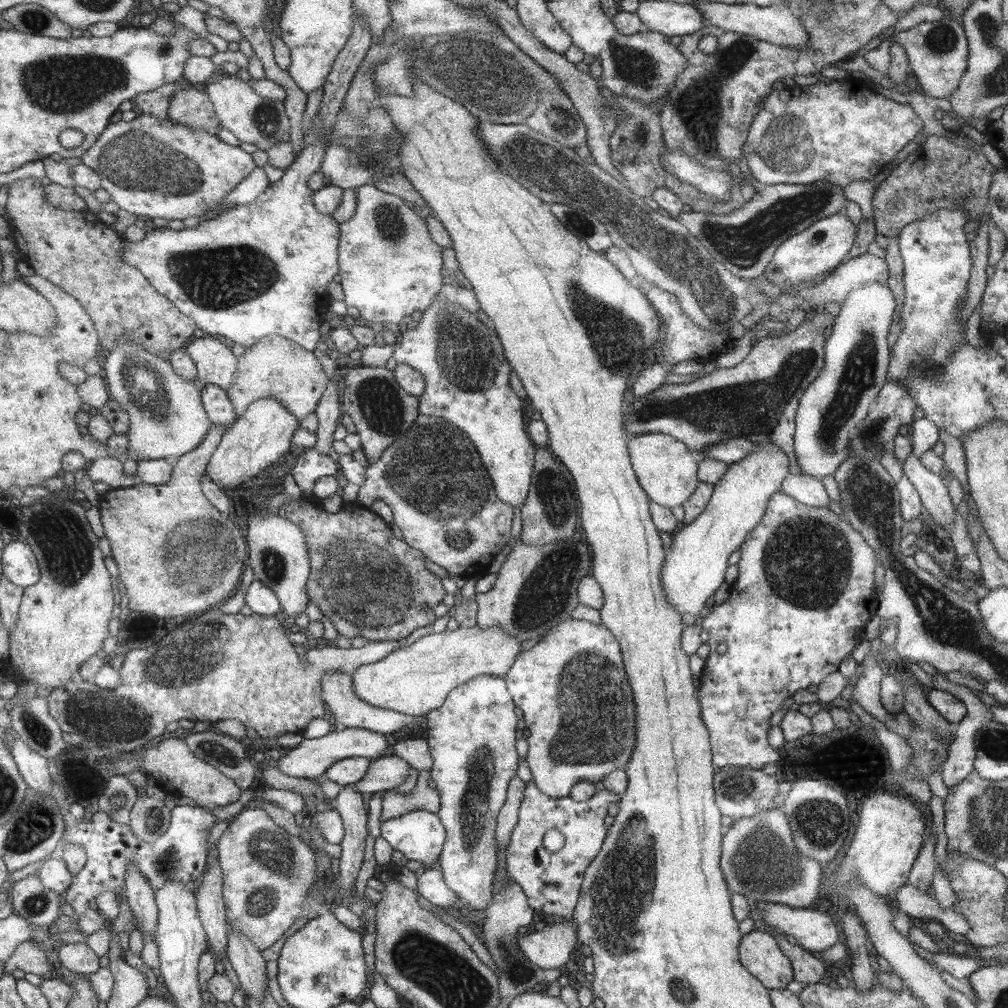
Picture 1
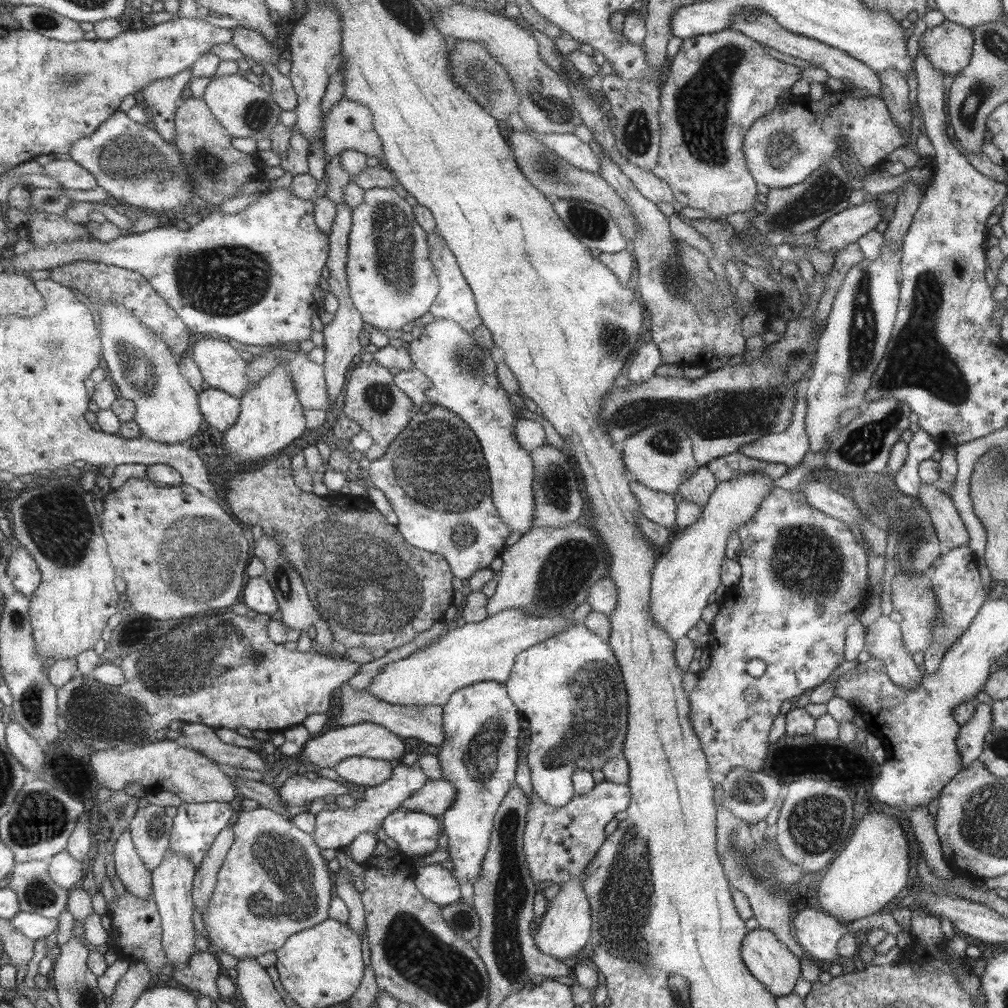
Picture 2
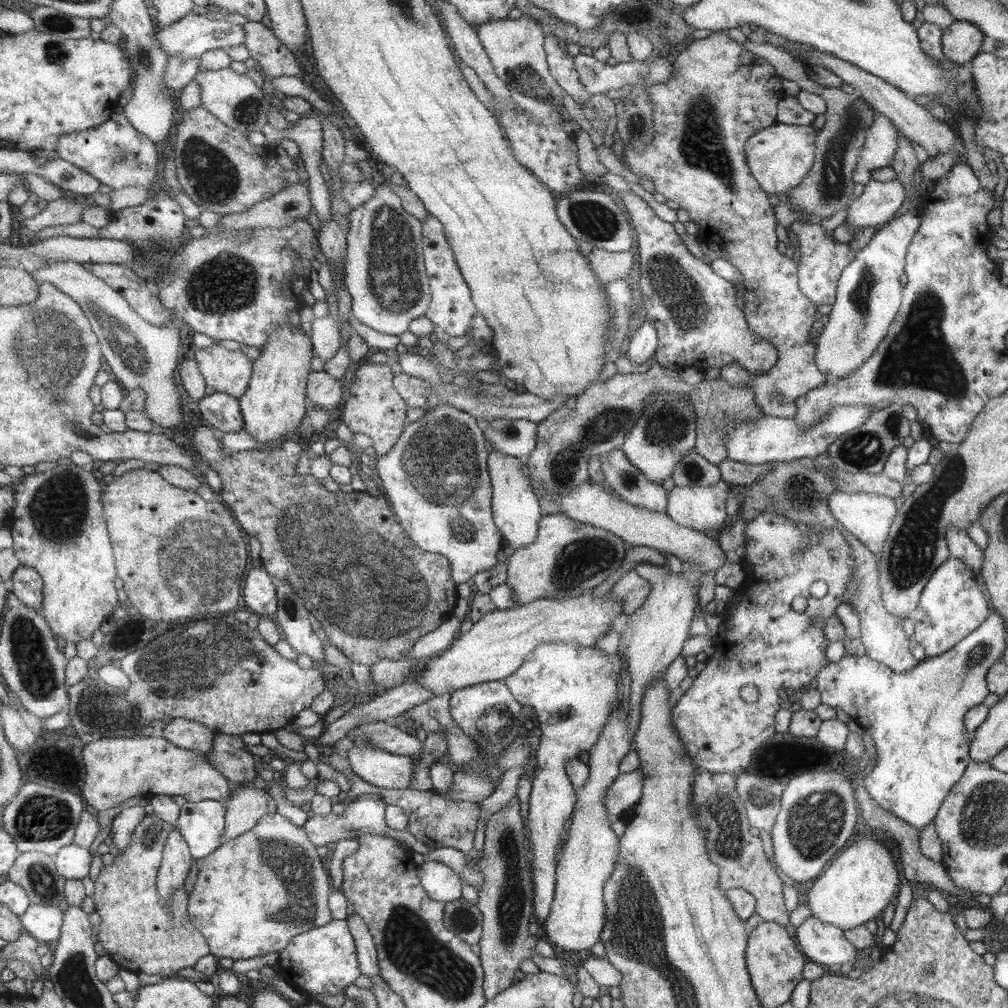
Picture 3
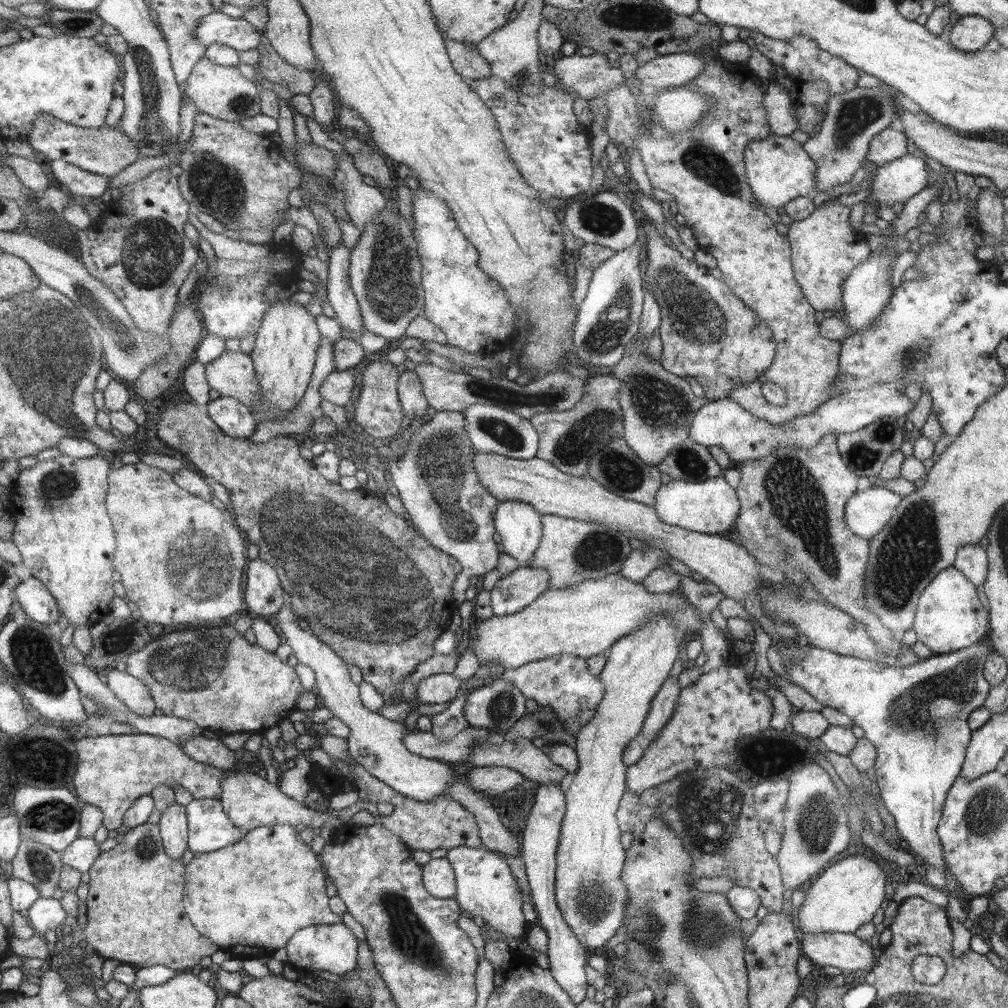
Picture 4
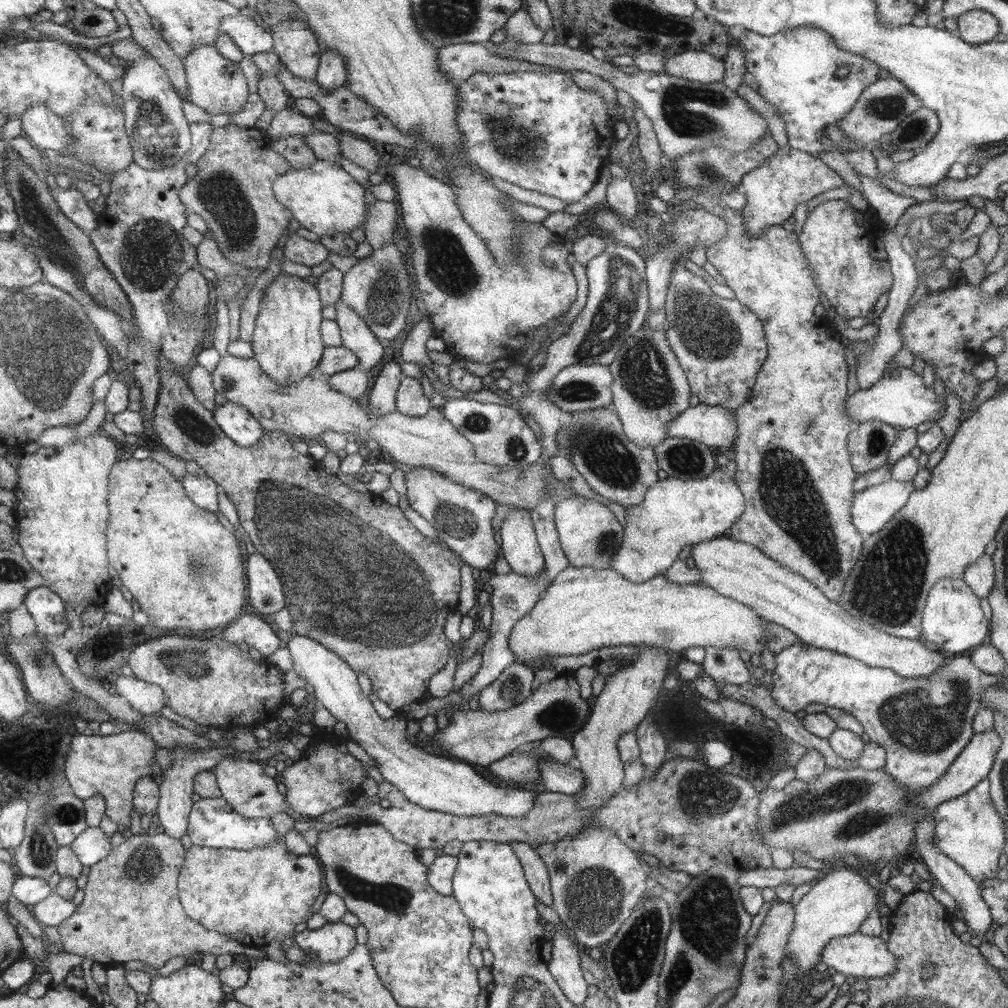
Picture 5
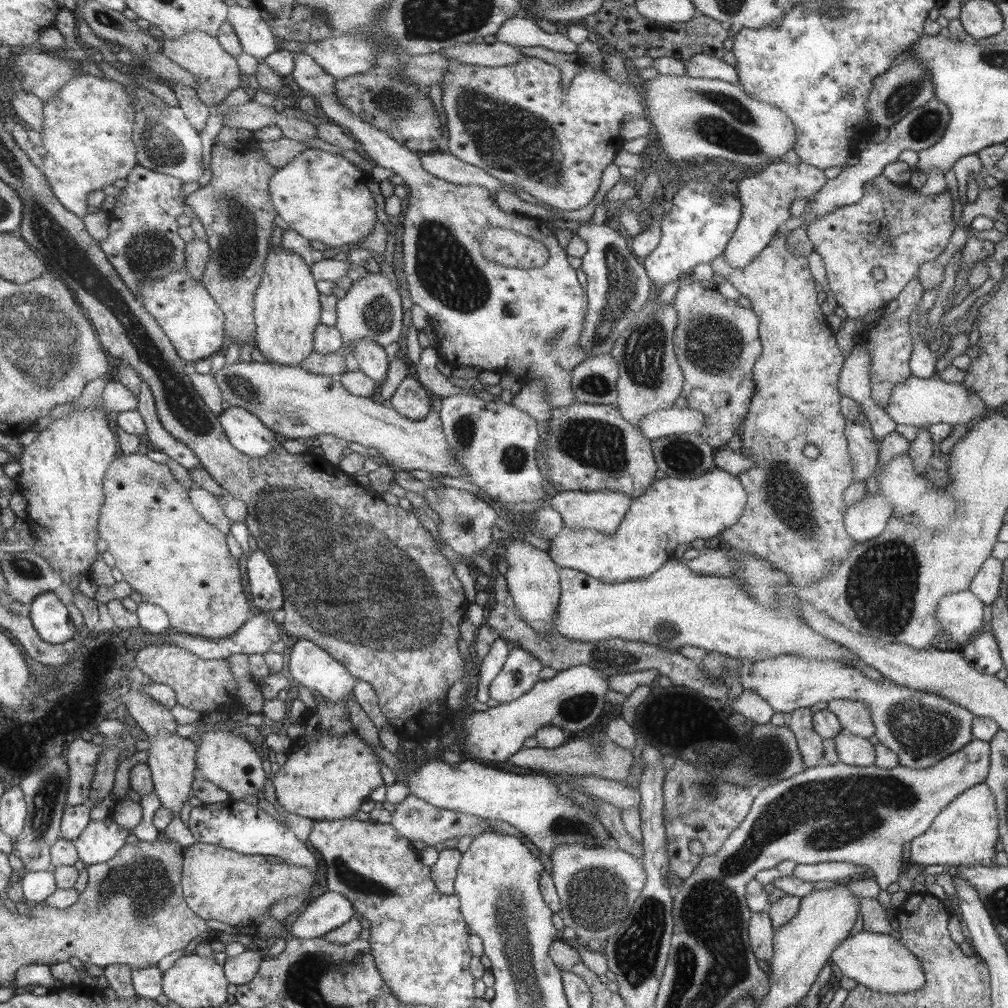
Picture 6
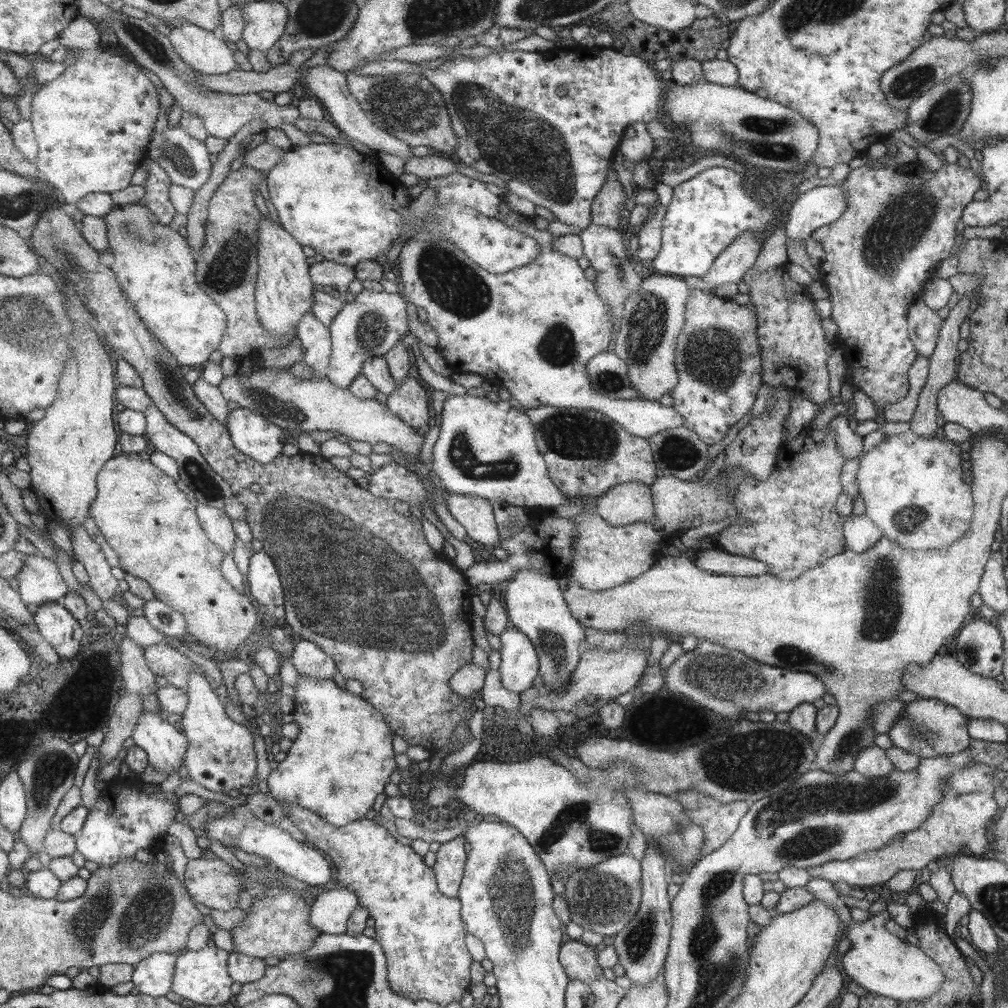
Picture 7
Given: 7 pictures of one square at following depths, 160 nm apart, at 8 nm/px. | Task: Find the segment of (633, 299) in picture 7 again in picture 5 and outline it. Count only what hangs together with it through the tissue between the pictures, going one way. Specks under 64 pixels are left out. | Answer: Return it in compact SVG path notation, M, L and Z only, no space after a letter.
M646 323L635 335L627 339L617 352L613 362L608 366L612 374L611 381L611 408L622 423L623 432L639 448L654 448L661 444L667 436L668 422L677 418L683 411L689 408L689 397L693 394L690 391L689 382L686 380L684 369L678 364L674 351L667 342L664 330L649 329Z

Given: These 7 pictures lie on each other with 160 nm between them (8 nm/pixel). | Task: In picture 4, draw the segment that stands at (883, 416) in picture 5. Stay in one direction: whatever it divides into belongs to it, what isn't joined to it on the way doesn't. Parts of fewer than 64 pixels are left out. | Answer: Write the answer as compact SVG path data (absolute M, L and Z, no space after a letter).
M885 382L874 384L863 390L837 394L819 404L809 415L798 416L790 423L769 424L766 420L753 416L736 401L728 398L708 401L695 413L690 426L689 438L704 447L717 447L733 462L757 460L774 452L776 448L813 448L824 434L849 434L861 430L867 424L882 416L904 417L913 407L904 393Z

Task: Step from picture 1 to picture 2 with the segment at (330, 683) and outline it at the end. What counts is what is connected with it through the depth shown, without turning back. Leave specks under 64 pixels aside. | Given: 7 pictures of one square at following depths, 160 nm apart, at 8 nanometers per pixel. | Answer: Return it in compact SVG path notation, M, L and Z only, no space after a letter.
M349 683L340 689L341 711L339 715L332 717L340 727L351 727L371 721L375 724L381 724L402 739L422 740L423 743L427 743L429 746L433 745L436 748L445 744L447 733L445 733L443 706L431 705L421 708L419 706L405 707L404 705L388 704L376 698L372 693L369 694L367 690L355 690L355 687L349 686Z

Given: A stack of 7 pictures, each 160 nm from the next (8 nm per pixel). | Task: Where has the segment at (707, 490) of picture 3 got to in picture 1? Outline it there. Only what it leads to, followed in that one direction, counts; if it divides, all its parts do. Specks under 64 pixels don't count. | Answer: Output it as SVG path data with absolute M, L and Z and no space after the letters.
M769 440L753 443L756 443L756 449L729 465L729 468L723 472L723 476L714 484L714 492L702 514L696 516L691 524L683 523L668 548L661 570L662 587L666 597L680 615L690 614L695 617L697 614L703 614L705 600L723 584L729 554L735 552L746 535L758 526L769 506L771 495L780 491L783 479L789 476L790 459L782 449L770 443Z

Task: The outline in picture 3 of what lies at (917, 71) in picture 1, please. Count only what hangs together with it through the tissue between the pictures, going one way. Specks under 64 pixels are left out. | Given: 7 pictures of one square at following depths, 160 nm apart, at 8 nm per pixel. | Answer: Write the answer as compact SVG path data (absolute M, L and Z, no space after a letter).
M957 20L942 30L942 53L947 61L958 66L969 64L982 46L984 35L970 21Z

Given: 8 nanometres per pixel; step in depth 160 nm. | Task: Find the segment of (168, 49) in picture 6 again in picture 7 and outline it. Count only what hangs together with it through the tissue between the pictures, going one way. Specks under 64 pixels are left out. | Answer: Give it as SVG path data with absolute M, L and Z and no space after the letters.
M193 23L170 31L170 41L179 56L194 70L203 74L229 74L237 68L233 50L219 32L211 32Z

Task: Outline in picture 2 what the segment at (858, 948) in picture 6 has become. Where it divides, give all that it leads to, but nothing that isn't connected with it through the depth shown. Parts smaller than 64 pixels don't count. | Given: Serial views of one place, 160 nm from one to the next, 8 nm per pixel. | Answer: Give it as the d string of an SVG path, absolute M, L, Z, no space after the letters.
M805 908L796 911L794 925L799 945L813 961L839 957L838 940L847 934L843 922L823 911Z

